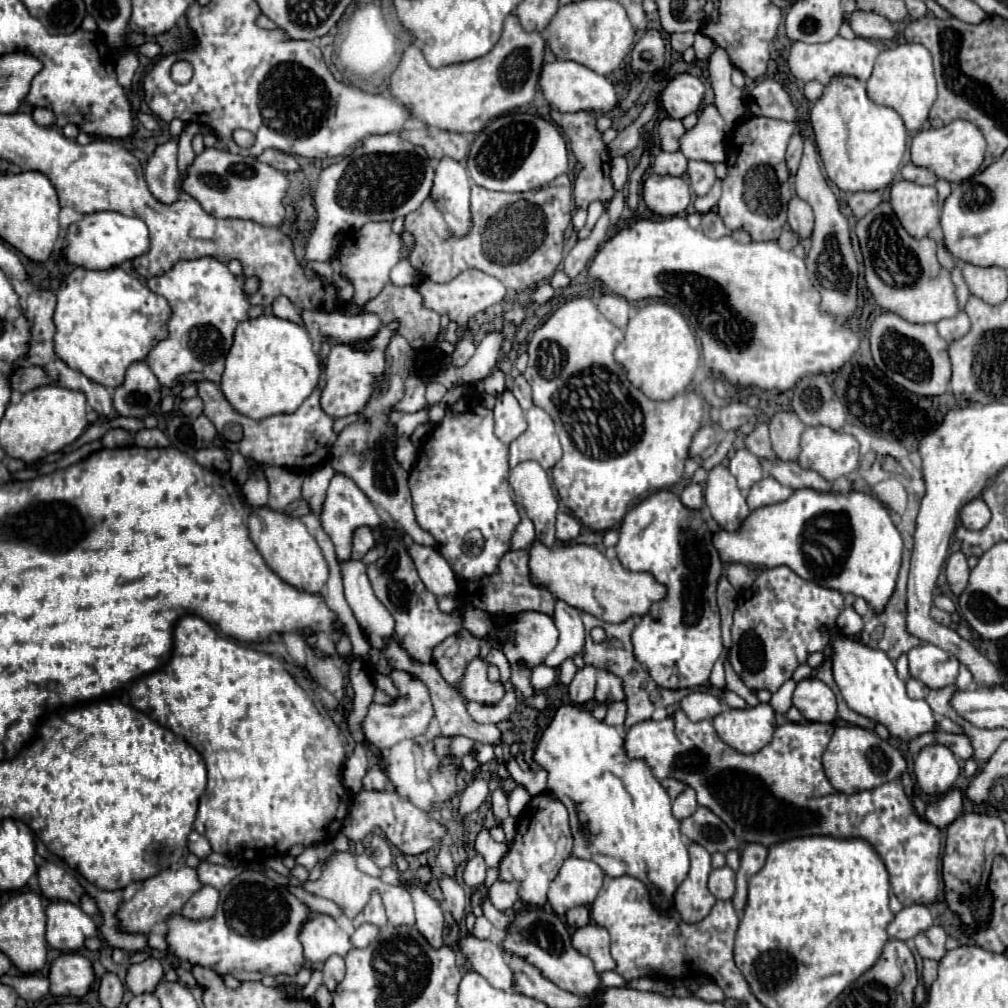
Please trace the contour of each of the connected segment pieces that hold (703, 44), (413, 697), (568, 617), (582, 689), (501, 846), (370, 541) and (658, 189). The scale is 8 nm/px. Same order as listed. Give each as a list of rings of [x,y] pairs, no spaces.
[[[695,34],[695,44],[693,44],[693,48],[695,48],[695,54],[697,54],[697,60],[703,60],[703,62],[709,62],[709,58],[711,58],[711,54],[713,54],[713,50],[715,50],[715,44],[709,40],[709,38],[705,38],[703,34]]]
[[[397,670],[397,672],[393,672],[393,684],[397,686],[399,696],[389,704],[375,704],[375,702],[369,704],[367,716],[363,718],[363,724],[361,724],[365,740],[377,748],[389,748],[405,738],[415,738],[415,736],[427,732],[431,718],[433,718],[431,698],[429,698],[429,692],[421,680],[413,678],[407,672]]]
[[[557,600],[557,604],[555,604],[553,620],[559,630],[559,644],[555,646],[555,650],[551,654],[547,654],[543,664],[549,668],[559,668],[561,662],[565,662],[567,658],[583,654],[585,628],[581,622],[581,614],[573,606],[569,606],[561,600]]]
[[[585,666],[583,670],[577,670],[573,682],[569,684],[569,700],[573,704],[585,706],[593,700],[593,692],[595,692],[595,668]]]
[[[481,830],[477,840],[475,840],[475,850],[477,854],[483,856],[487,868],[495,868],[499,864],[499,860],[503,858],[503,854],[509,850],[507,842],[495,842],[489,834],[489,830]]]
[[[355,530],[355,536],[353,536],[353,560],[361,560],[371,548],[375,548],[375,536],[371,530]]]
[[[651,174],[643,184],[647,206],[661,216],[683,214],[691,204],[691,188],[683,176]]]

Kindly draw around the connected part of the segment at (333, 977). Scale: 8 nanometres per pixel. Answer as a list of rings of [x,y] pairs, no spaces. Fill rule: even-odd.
[[[329,956],[323,966],[323,976],[325,976],[325,986],[329,992],[337,988],[337,984],[345,978],[345,960],[341,956]]]

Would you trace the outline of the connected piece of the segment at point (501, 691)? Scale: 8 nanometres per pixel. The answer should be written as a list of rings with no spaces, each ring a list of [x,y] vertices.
[[[473,658],[467,668],[463,678],[455,684],[455,688],[461,692],[461,696],[465,698],[465,702],[479,702],[479,704],[499,704],[501,698],[505,696],[505,688],[503,684],[491,682],[487,676],[487,666],[489,662],[483,658]]]

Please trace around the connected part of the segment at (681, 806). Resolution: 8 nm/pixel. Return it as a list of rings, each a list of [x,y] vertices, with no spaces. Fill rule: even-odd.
[[[685,788],[677,798],[675,798],[675,802],[673,802],[673,816],[677,818],[677,820],[685,820],[685,818],[689,818],[695,810],[697,810],[697,798],[695,798],[695,790],[693,788]]]

